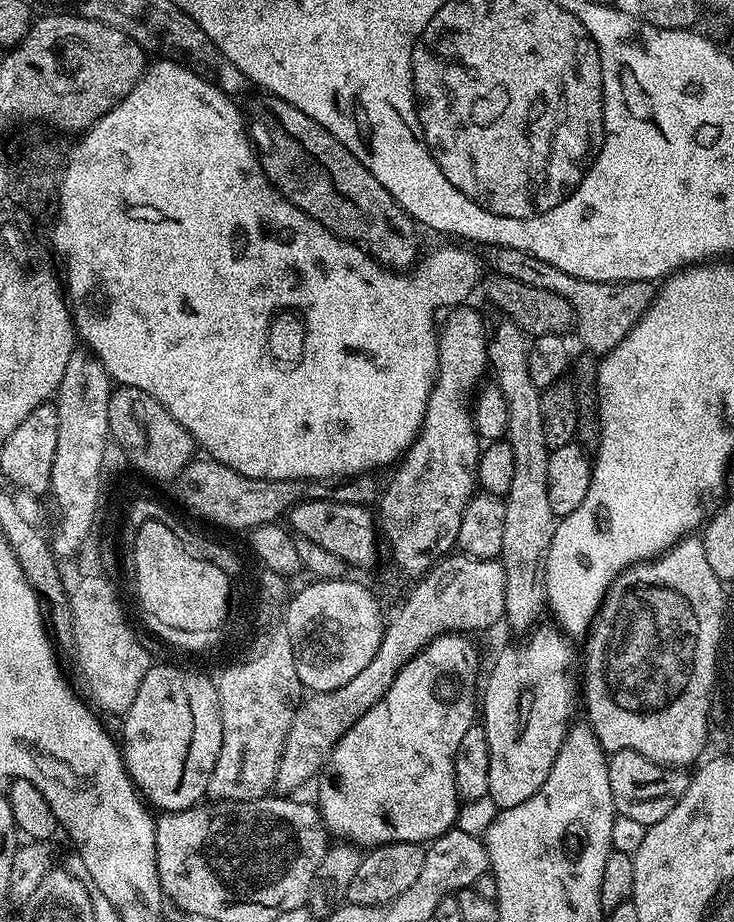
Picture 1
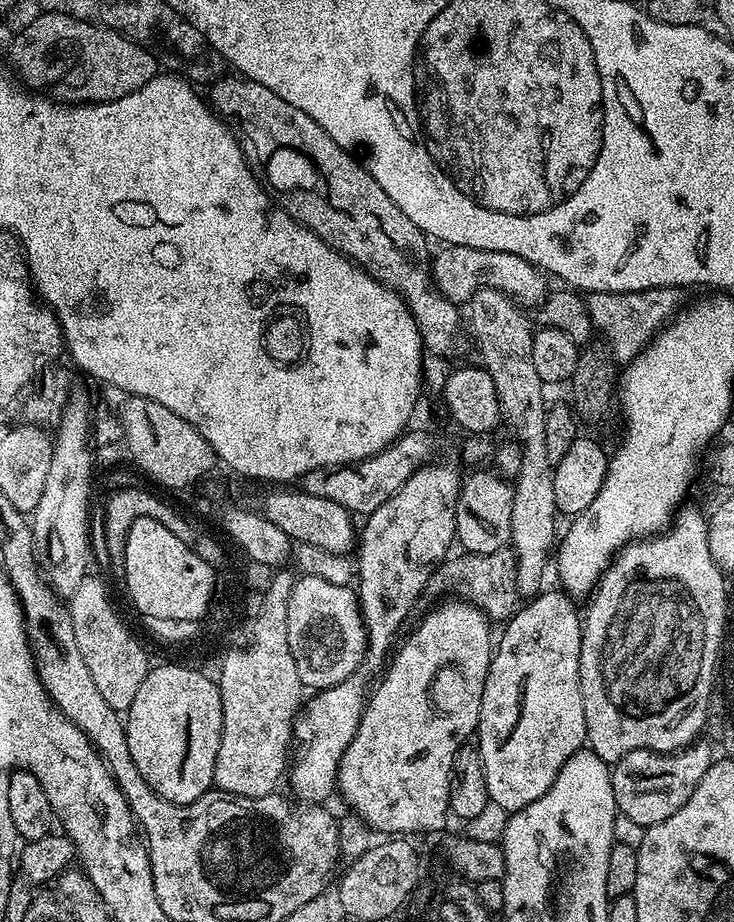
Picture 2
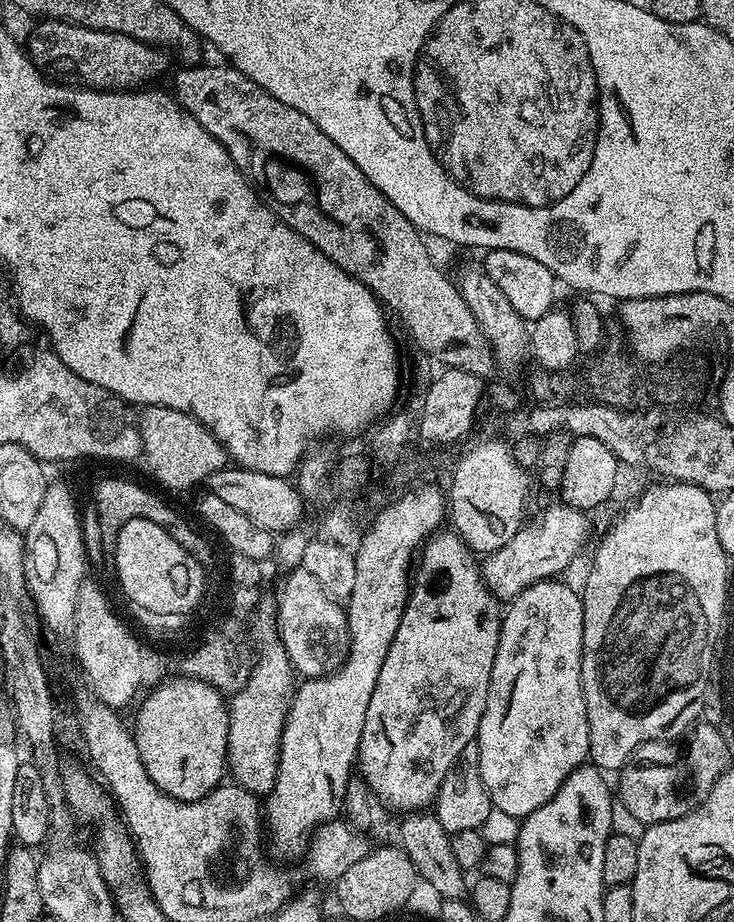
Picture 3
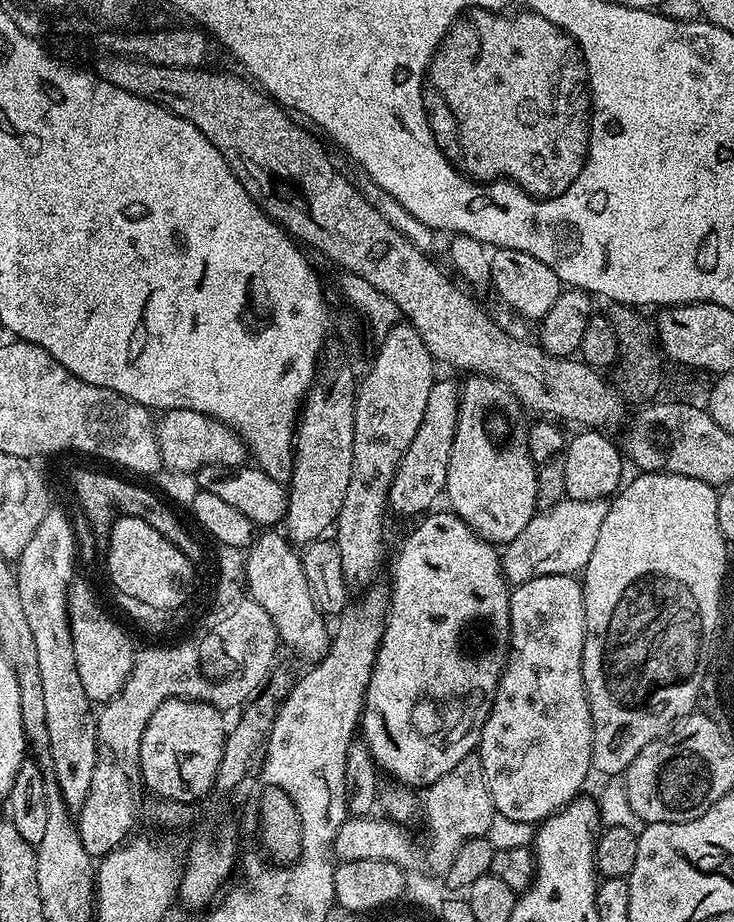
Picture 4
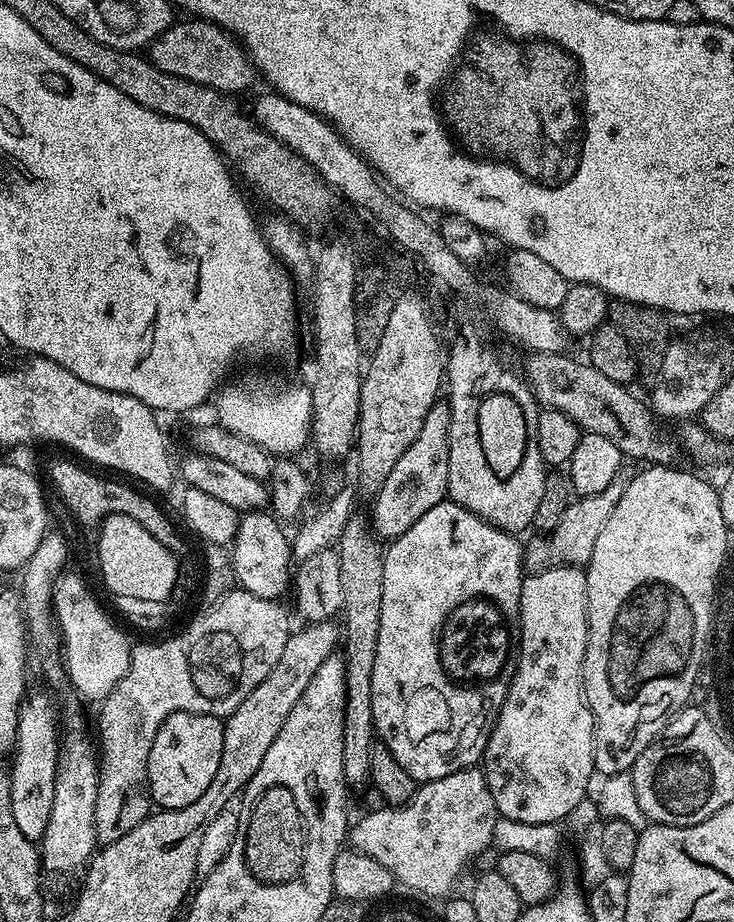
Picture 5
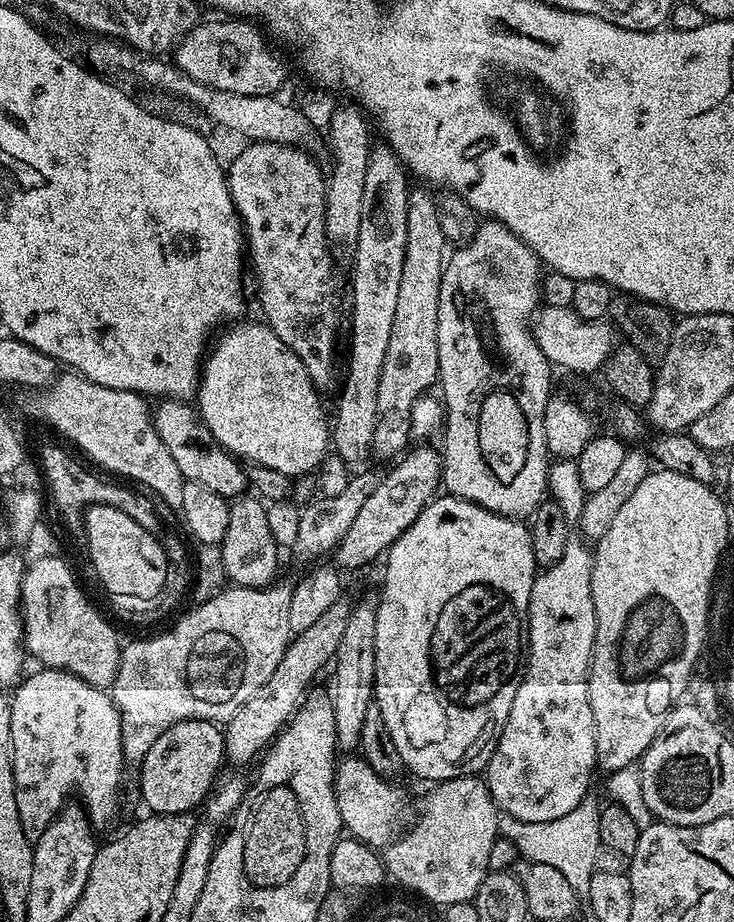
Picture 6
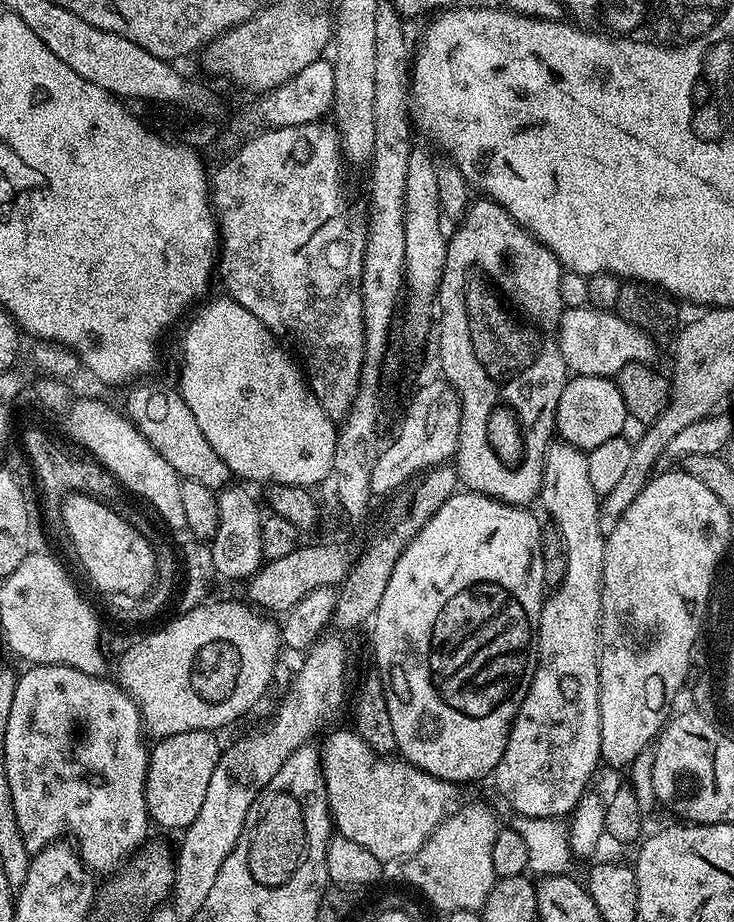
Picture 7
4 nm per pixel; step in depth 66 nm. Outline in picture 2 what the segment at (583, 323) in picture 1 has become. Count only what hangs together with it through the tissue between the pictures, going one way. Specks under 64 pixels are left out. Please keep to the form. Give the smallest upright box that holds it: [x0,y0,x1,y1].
[586,288,680,366]

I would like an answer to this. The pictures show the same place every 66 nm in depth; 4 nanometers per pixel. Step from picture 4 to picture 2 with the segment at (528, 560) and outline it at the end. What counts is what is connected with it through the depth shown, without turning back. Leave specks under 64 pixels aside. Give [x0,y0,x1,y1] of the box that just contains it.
[434,547,518,622]

